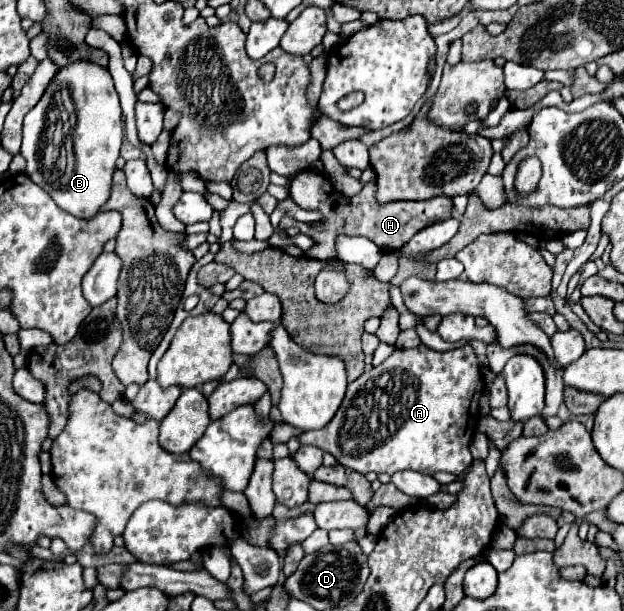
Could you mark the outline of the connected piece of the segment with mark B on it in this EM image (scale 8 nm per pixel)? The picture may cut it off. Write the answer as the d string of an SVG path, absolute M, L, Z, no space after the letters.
M79 60L61 68L57 80L53 80L45 96L25 116L21 156L27 160L27 176L37 186L41 186L55 200L59 208L81 220L89 220L109 200L111 180L115 172L115 162L119 158L121 142L123 142L123 122L121 122L119 94L113 86L109 70Z

